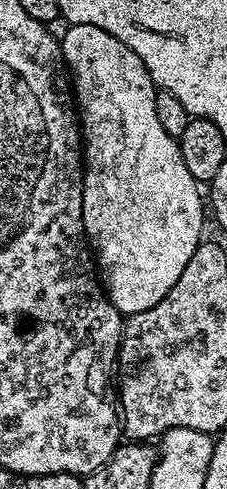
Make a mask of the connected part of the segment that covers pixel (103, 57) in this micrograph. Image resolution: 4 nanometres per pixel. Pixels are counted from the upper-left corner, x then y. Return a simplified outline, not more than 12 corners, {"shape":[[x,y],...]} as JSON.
{"shape":[[95,24],[61,57],[85,237],[111,304],[155,308],[203,190],[143,60]]}

